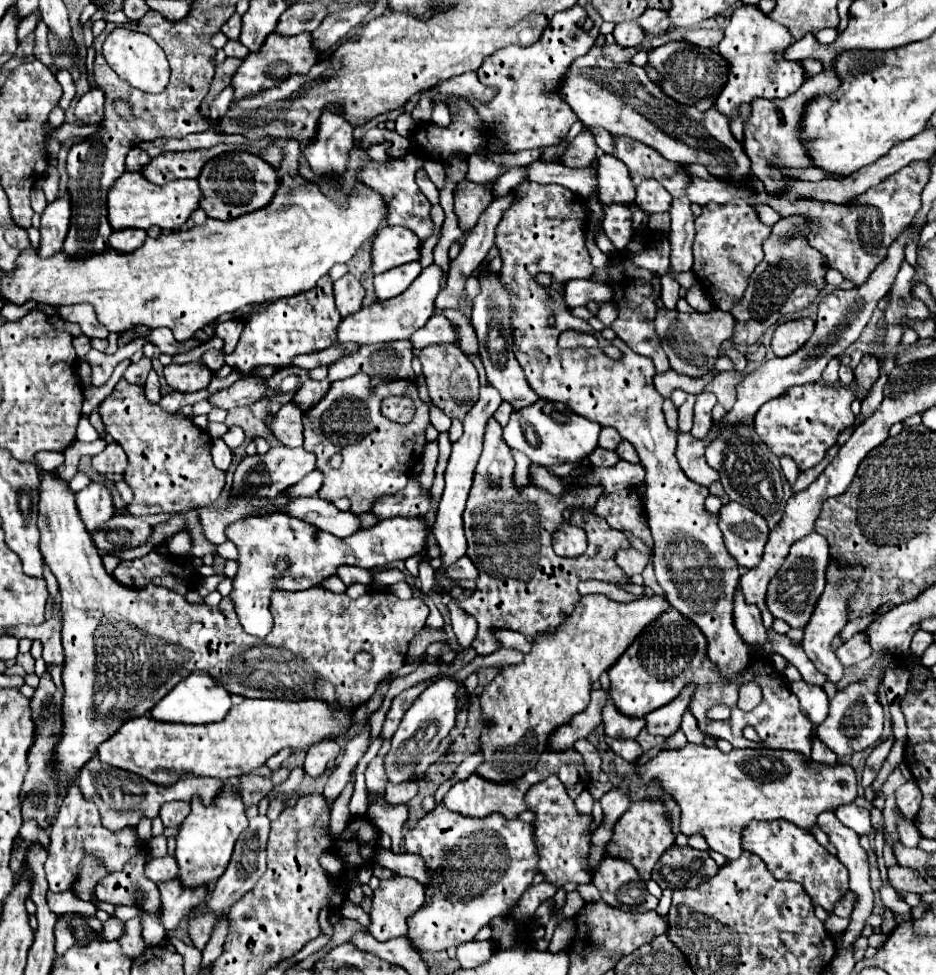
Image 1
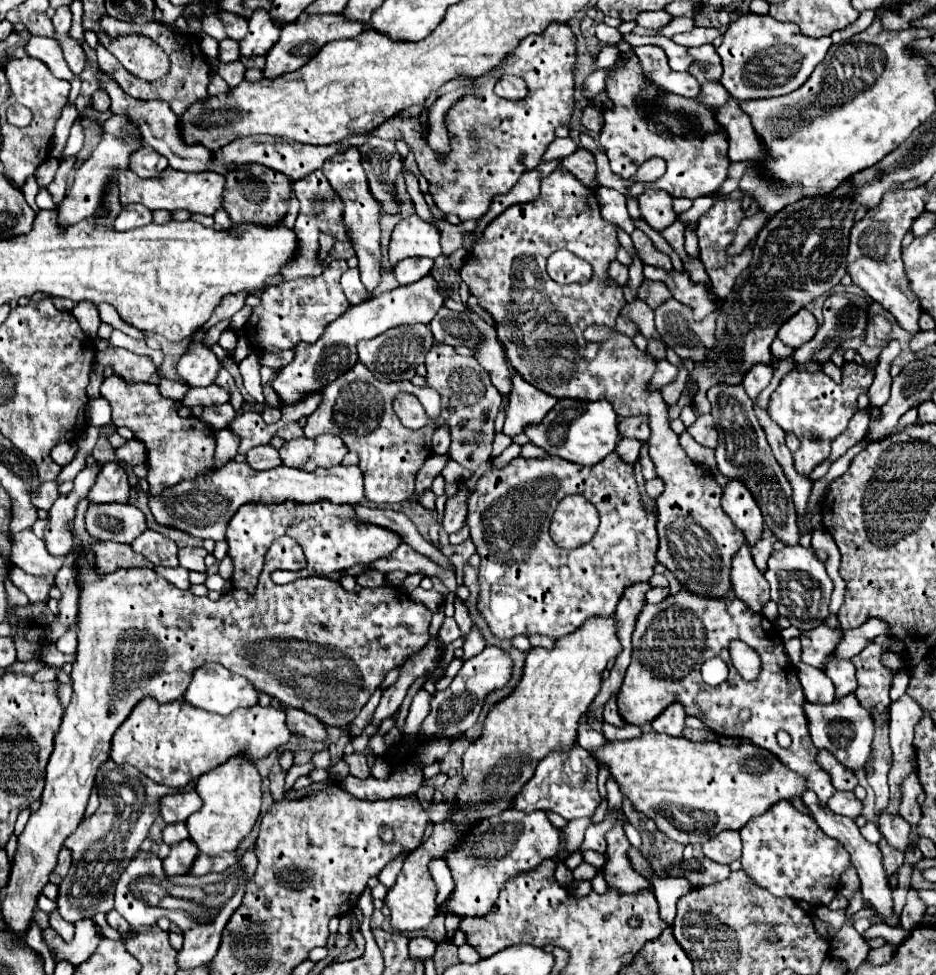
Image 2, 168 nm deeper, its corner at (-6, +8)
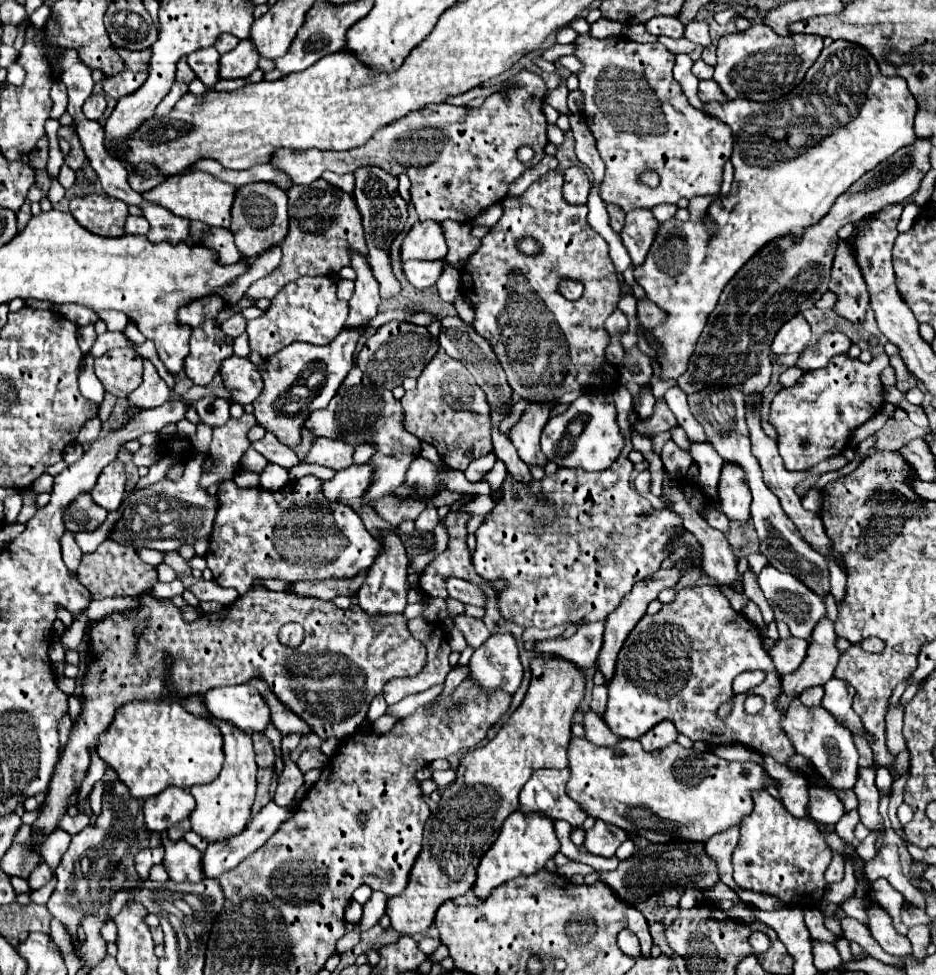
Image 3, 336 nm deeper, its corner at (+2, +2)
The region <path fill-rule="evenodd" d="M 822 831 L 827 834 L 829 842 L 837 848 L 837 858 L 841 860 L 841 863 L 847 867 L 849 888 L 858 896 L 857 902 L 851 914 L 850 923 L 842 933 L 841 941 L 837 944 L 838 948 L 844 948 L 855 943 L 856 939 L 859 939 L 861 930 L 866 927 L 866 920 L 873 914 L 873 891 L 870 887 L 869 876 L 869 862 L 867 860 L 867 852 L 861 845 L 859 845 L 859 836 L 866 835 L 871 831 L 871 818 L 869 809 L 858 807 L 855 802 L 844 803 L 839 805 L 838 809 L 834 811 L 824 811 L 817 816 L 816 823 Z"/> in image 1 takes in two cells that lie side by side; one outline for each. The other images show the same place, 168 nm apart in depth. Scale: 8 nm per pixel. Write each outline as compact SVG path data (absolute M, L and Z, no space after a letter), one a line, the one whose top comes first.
M855 802L839 805L834 815L845 827L852 829L857 836L866 835L872 829L869 809L858 807Z
M824 811L824 813L819 813L817 816L816 823L822 831L827 834L829 842L837 848L837 858L841 860L841 863L847 867L848 870L848 881L849 888L858 896L857 902L851 914L850 923L842 933L841 941L837 944L838 948L844 948L855 943L856 939L859 939L861 930L866 927L866 920L869 916L873 914L873 891L870 887L870 876L869 876L869 862L867 860L867 852L861 845L859 845L860 839L852 829L845 827L837 817L834 815L834 811Z

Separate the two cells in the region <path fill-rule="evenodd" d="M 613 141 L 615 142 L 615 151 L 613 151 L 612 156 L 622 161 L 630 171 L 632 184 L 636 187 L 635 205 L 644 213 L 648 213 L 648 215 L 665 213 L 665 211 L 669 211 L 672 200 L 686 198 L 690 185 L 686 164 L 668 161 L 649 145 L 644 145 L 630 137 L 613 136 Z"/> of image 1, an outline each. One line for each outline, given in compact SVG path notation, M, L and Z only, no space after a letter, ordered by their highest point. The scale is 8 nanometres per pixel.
M613 136L613 141L615 151L612 156L627 166L634 187L639 187L643 180L656 179L672 200L686 198L690 185L686 164L668 161L649 145L630 137Z
M646 179L636 188L634 202L644 213L653 215L653 213L669 211L672 198L659 181L656 181L656 179Z

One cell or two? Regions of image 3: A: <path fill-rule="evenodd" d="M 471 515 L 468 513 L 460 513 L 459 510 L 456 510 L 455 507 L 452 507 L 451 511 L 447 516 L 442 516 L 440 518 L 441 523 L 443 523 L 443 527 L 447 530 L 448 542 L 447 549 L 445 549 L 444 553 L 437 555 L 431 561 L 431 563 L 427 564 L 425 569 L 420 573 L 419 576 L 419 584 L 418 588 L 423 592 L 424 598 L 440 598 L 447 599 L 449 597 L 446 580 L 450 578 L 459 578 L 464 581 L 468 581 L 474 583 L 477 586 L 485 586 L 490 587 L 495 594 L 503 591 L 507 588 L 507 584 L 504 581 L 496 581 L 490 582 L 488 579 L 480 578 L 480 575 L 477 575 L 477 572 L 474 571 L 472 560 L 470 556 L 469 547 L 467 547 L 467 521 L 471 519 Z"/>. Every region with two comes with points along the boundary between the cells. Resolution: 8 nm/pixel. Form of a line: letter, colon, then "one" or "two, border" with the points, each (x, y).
A: one

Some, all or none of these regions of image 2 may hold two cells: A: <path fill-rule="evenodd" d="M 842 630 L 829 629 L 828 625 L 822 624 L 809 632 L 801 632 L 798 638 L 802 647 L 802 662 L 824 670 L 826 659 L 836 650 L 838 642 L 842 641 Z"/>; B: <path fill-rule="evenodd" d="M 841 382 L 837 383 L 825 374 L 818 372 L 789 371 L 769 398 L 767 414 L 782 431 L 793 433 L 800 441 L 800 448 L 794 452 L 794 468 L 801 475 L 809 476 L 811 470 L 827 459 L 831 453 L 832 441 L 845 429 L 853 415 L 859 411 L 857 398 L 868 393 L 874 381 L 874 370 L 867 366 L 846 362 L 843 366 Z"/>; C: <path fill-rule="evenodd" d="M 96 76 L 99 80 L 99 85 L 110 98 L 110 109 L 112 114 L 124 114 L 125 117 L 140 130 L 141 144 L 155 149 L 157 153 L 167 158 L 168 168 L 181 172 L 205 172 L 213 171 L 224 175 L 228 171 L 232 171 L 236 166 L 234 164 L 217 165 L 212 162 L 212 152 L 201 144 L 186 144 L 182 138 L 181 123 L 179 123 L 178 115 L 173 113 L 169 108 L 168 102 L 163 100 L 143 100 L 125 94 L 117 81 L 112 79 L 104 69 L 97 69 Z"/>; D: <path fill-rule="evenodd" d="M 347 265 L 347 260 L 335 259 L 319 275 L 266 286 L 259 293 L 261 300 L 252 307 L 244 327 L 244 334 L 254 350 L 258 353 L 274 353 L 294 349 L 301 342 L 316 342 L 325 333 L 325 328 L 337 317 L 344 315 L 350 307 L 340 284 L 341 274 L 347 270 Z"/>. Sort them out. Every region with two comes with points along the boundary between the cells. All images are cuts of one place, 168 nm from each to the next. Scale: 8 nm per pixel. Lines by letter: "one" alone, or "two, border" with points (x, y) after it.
A: one
B: one
C: one
D: one

